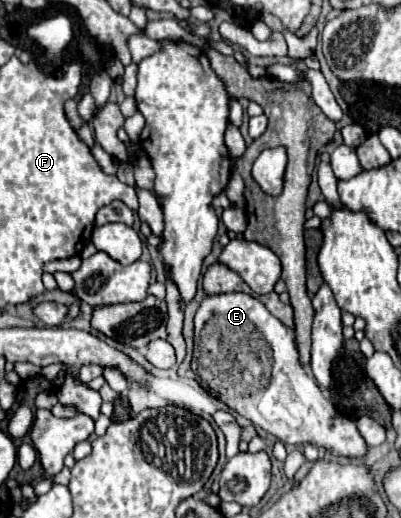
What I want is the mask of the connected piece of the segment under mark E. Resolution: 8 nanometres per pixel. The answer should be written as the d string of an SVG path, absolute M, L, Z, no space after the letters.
M246 292L208 294L202 300L196 312L192 370L198 376L198 384L208 394L216 396L232 412L248 418L254 426L274 434L284 444L314 444L318 448L326 448L334 456L348 458L364 458L368 452L368 444L360 436L356 422L332 406L332 400L316 386L312 372L298 362L292 328L284 326L258 298Z

